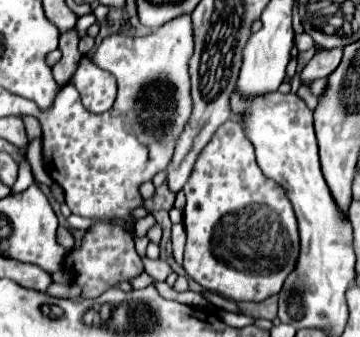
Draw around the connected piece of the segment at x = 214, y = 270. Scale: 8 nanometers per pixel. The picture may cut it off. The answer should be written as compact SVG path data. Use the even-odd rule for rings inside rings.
M227 121L215 131L211 141L199 153L183 191L187 195L187 205L183 209L183 227L187 231L183 269L187 275L205 291L219 293L233 301L259 303L277 295L299 259L297 217L285 189L269 177L263 177L263 171L255 161L255 149L243 137L239 125Z

